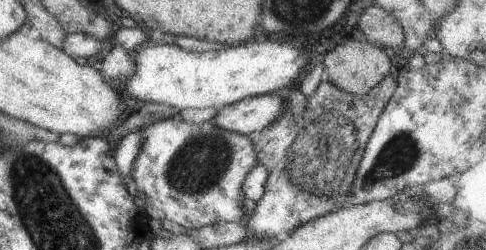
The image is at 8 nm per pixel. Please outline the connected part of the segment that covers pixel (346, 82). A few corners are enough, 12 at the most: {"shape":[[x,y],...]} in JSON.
{"shape":[[351,40],[325,55],[324,79],[354,96],[393,72],[372,41]]}

